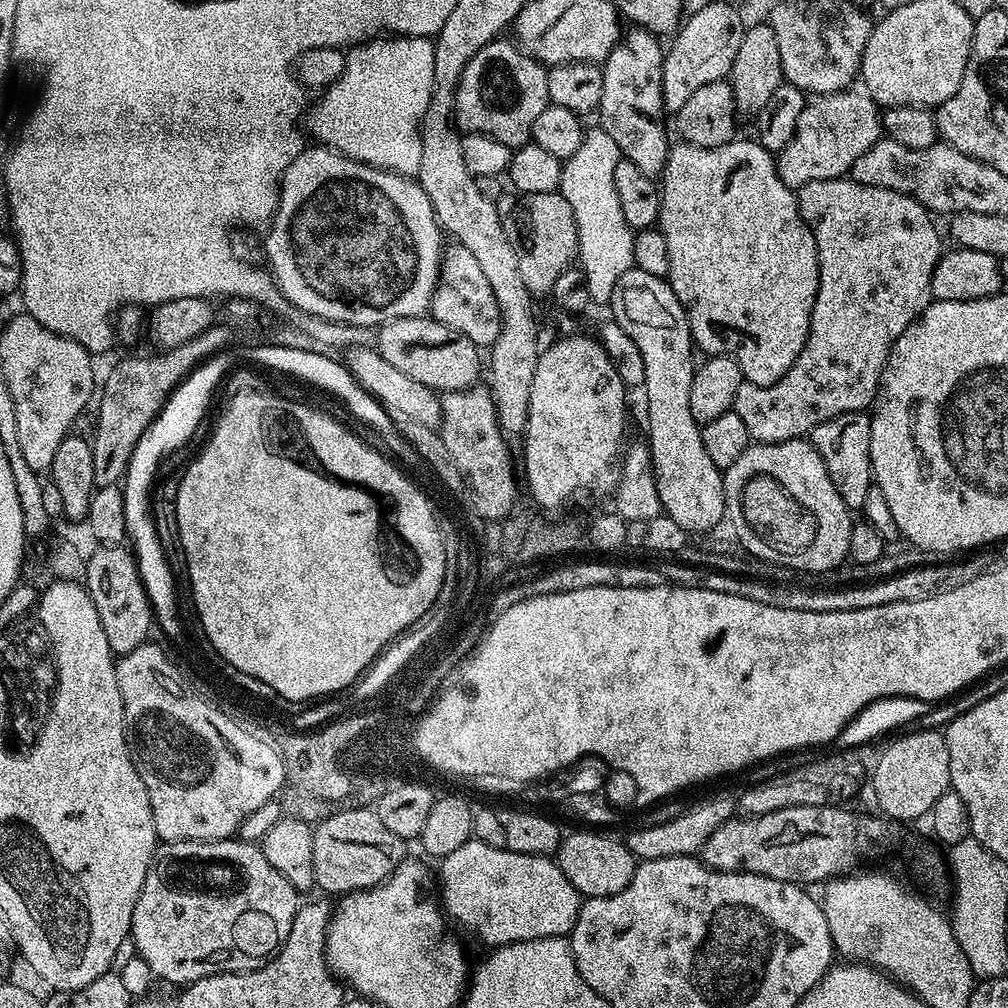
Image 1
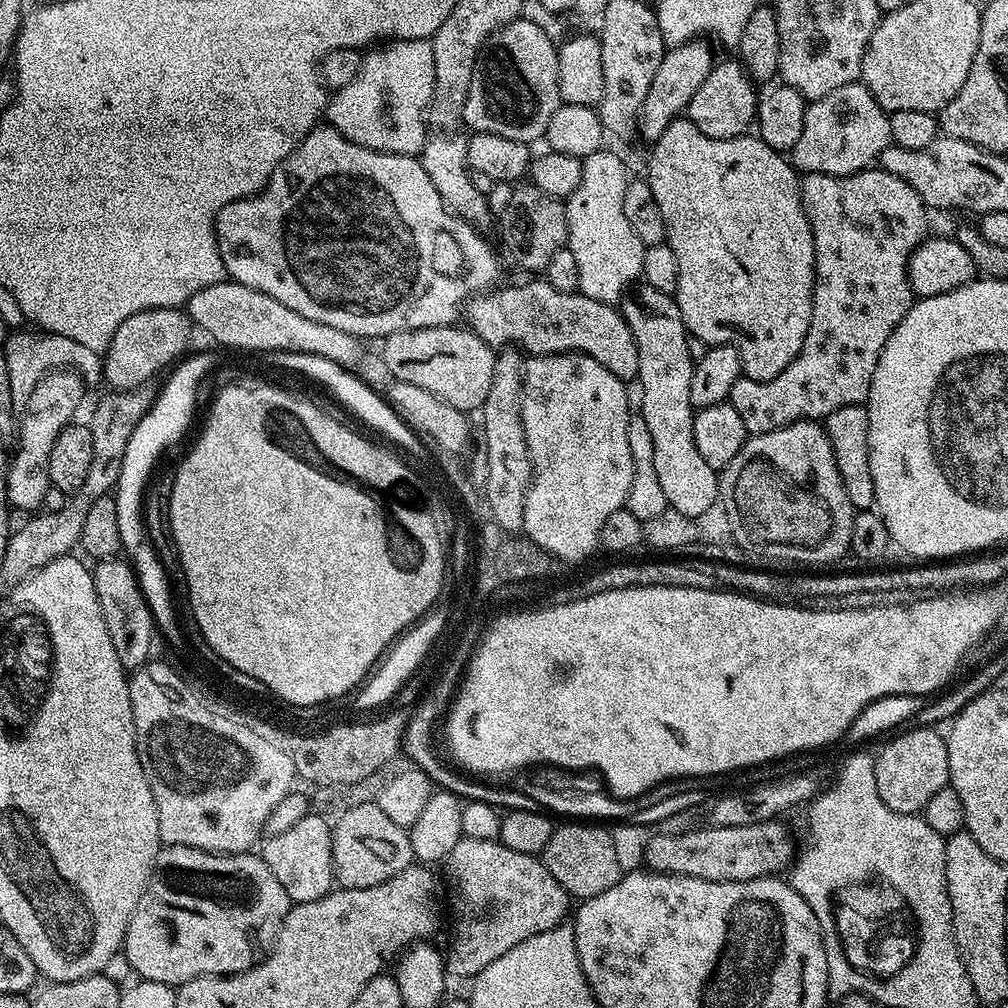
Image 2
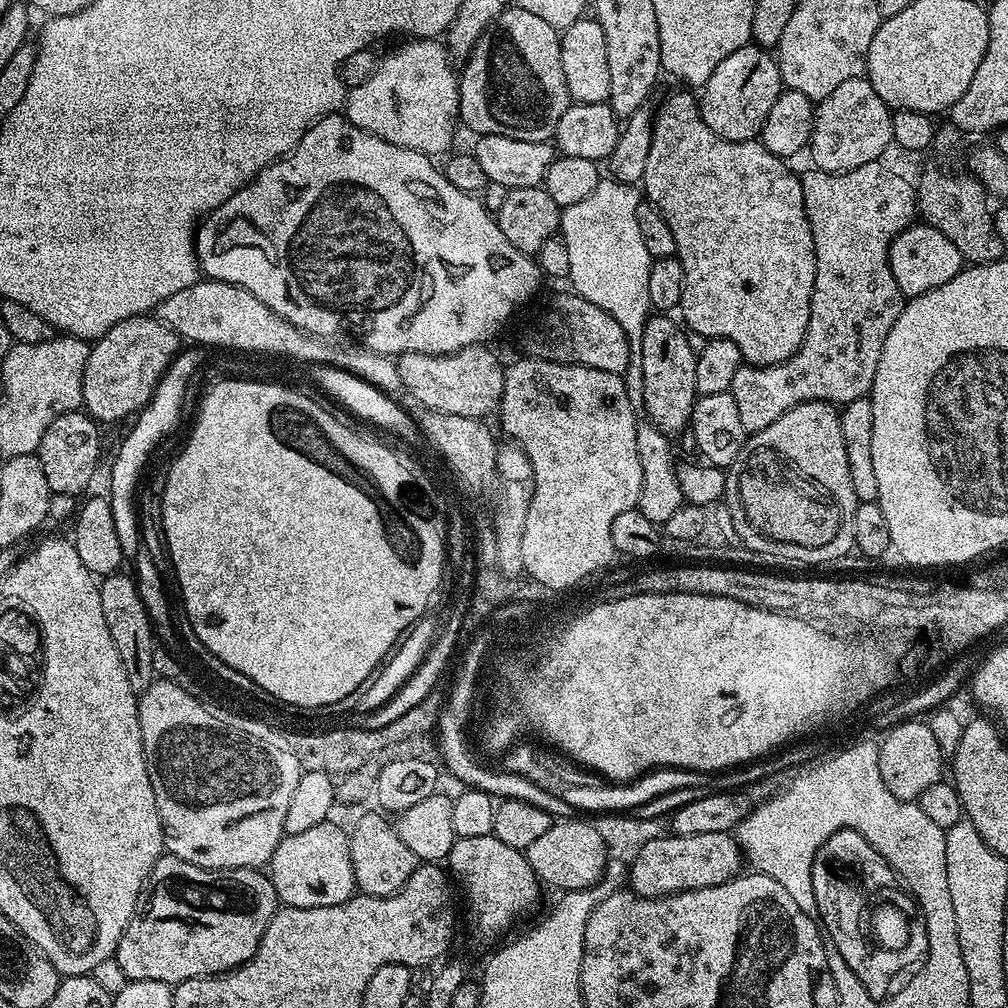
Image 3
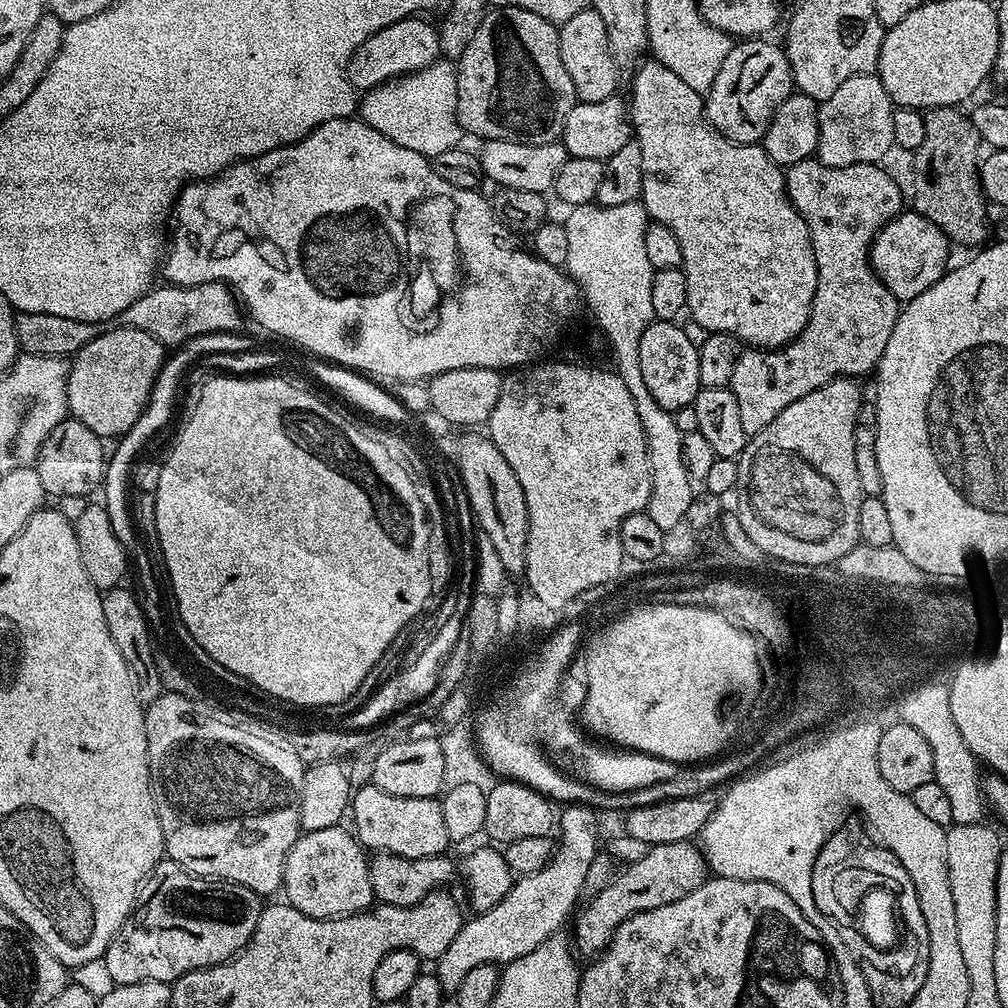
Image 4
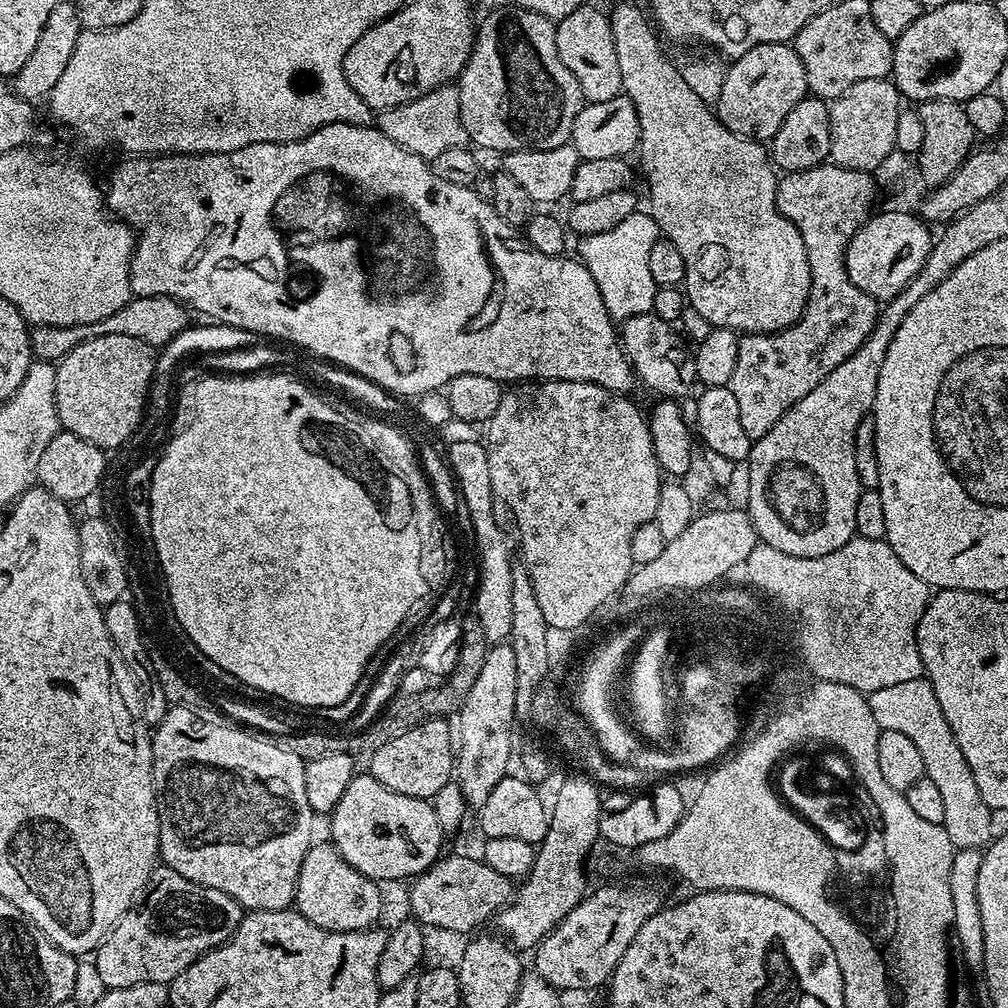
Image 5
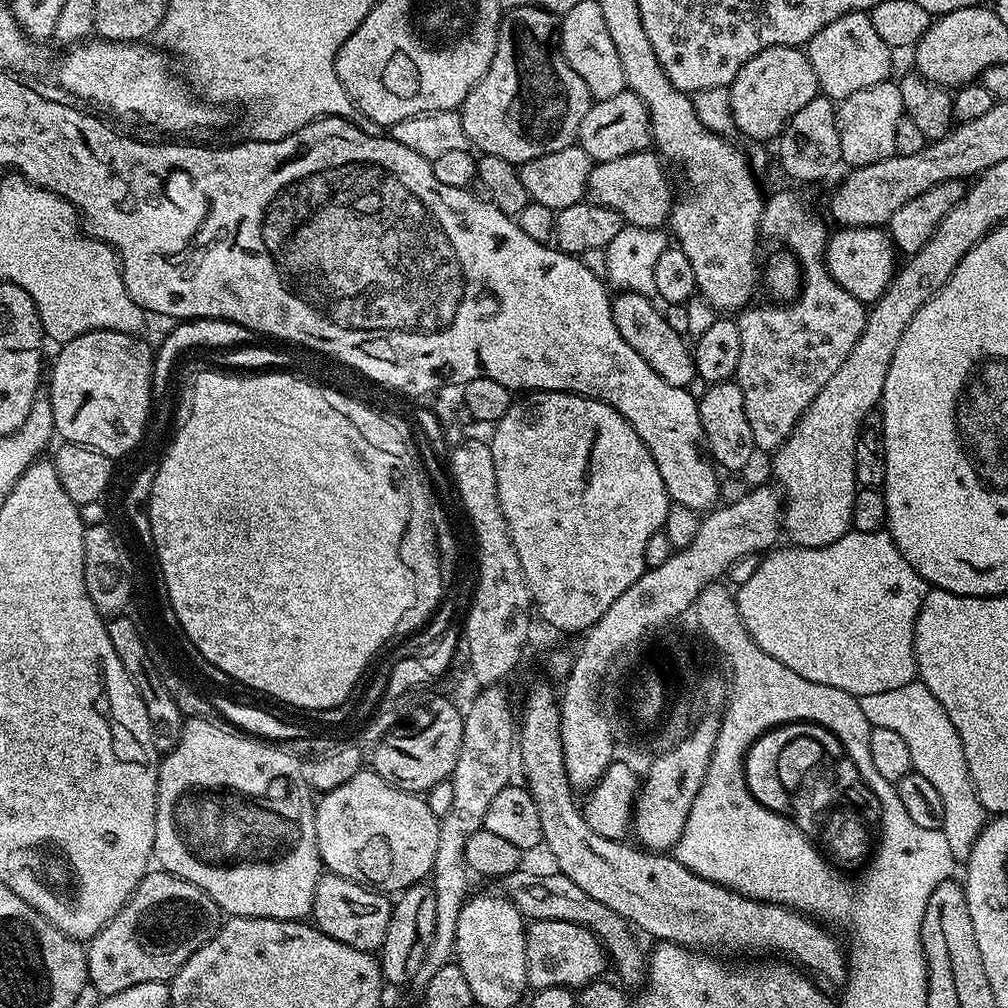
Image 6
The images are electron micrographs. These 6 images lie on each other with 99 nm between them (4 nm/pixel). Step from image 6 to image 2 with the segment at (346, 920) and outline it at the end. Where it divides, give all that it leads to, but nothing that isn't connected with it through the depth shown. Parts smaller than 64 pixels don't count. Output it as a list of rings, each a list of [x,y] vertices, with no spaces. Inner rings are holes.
[[[309,814],[303,816],[294,826],[290,826],[290,830],[283,834],[263,837],[258,854],[264,859],[266,866],[270,866],[274,878],[278,878],[278,883],[282,885],[282,890],[286,890],[292,904],[314,902],[332,891],[332,830],[331,823],[327,824],[322,817]]]

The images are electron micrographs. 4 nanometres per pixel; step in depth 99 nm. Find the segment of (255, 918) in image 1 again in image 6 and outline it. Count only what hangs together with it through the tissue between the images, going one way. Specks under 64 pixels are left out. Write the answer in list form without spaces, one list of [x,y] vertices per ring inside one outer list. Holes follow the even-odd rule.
[[[163,870],[149,871],[122,910],[87,945],[88,983],[105,997],[142,982],[171,981],[186,958],[202,947],[221,923],[220,907],[198,886]]]

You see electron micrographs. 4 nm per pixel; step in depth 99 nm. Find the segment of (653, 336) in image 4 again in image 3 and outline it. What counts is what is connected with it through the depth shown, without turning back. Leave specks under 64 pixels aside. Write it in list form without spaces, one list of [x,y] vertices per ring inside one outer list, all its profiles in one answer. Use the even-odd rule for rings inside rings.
[[[668,314],[653,315],[646,322],[642,334],[644,412],[652,425],[665,434],[680,432],[683,428],[685,431],[689,427],[692,407],[695,406],[698,395],[694,386],[696,352],[688,341],[689,333],[679,323],[676,325],[672,318]]]

